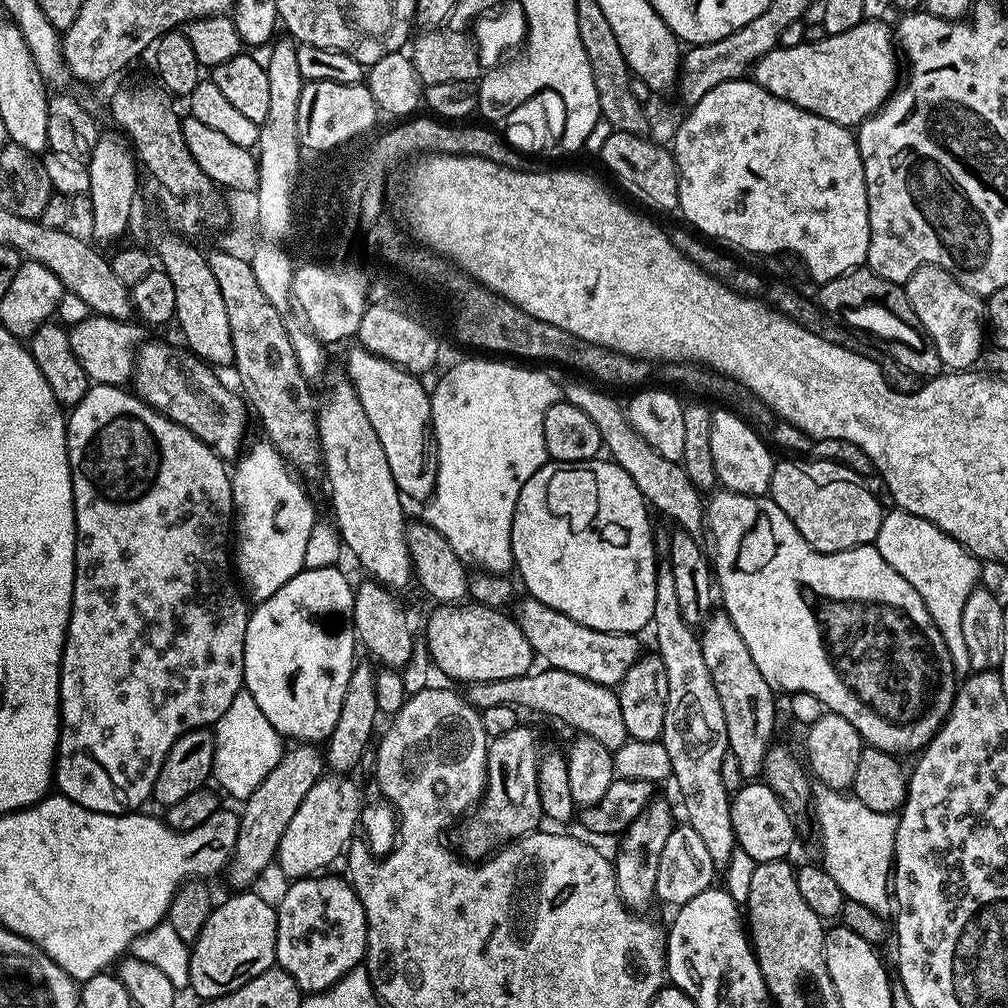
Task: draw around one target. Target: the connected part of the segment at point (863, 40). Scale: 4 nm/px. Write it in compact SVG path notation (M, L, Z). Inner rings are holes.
M864 20L842 34L825 35L824 40L817 44L805 42L789 48L777 46L756 63L750 73L751 79L770 94L802 110L813 112L830 122L840 124L843 128L851 129L853 126L859 126L879 108L884 107L884 103L898 84L898 80L896 81L898 48L894 43L893 29L887 28L886 25L884 20Z

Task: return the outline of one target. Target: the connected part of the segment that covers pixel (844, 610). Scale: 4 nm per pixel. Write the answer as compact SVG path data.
M727 490L713 491L706 504L706 524L710 532L712 528L712 540L716 543L714 580L718 585L719 599L720 596L724 599L723 611L728 613L730 622L734 622L738 634L742 634L742 642L746 642L746 650L750 650L750 658L754 658L758 674L766 678L772 689L780 691L781 688L784 694L814 694L814 698L818 698L818 702L822 702L827 711L842 714L842 718L846 718L846 722L850 722L850 726L858 730L865 745L881 748L883 752L916 754L934 739L938 729L944 725L944 720L952 713L958 673L938 626L934 626L934 618L930 618L930 610L926 610L926 602L922 602L918 590L914 590L914 586L910 586L910 582L906 582L906 578L902 578L902 574L898 574L898 570L894 570L894 566L890 566L890 562L886 562L882 554L878 554L876 547L863 544L841 552L820 552L817 548L812 548L810 542L802 538L802 534L798 534L794 522L790 522L790 518L786 518L784 511L767 495L747 496Z

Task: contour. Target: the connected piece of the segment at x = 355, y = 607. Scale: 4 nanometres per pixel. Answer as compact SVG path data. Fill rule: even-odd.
M371 578L357 583L352 598L352 626L356 629L356 639L373 656L373 661L381 660L388 670L403 670L412 660L412 651L416 640L412 637L412 628L408 625L408 616L400 609L400 600L395 591Z

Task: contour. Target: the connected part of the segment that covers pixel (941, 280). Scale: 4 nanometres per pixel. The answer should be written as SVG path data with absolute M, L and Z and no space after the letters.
M933 264L914 270L908 279L906 291L910 298L910 306L914 306L914 314L918 314L918 322L928 332L934 342L938 354L942 358L944 368L948 370L968 370L980 356L986 344L986 304L979 296L975 296L966 286L962 286L946 270Z

